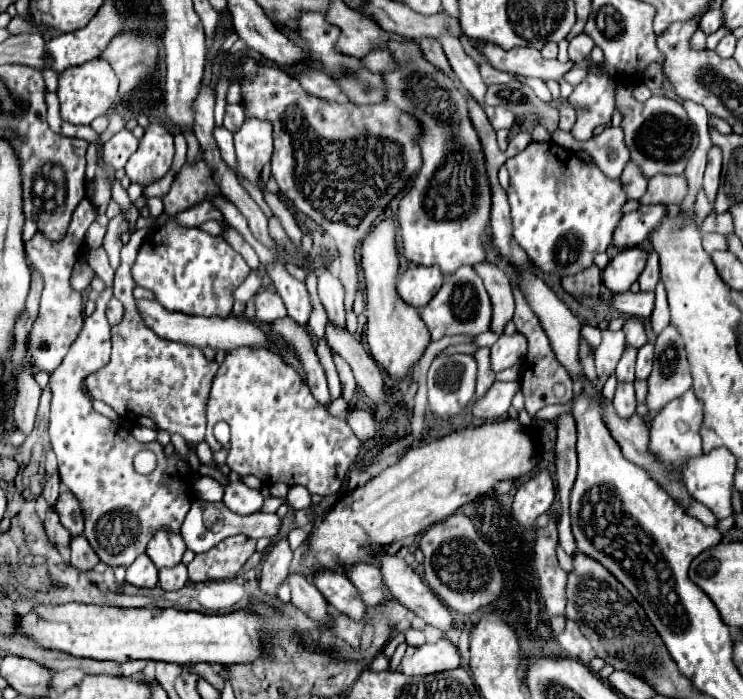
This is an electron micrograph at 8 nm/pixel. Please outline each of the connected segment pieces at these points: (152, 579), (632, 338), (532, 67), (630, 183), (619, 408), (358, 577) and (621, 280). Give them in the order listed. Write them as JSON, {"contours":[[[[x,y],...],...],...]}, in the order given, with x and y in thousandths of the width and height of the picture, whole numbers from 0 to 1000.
{"contours":[[[[188,793],[170,815],[170,833],[191,841],[207,841],[213,833],[213,813],[197,793]]],[[[845,455],[843,464],[840,464],[840,478],[843,478],[843,492],[851,492],[853,498],[861,498],[872,489],[872,481],[869,481],[869,466],[861,455]]],[[[651,60],[651,69],[643,69],[649,77],[657,80],[659,94],[684,106],[703,106],[719,109],[727,114],[754,114],[762,103],[773,97],[773,89],[754,89],[751,83],[735,86],[729,83],[727,72],[719,66],[694,66],[689,72],[678,72],[668,63]]],[[[851,232],[843,235],[837,252],[834,252],[834,260],[837,260],[837,269],[840,269],[840,278],[845,286],[859,286],[869,278],[869,263],[872,258],[867,252],[861,252],[861,246],[856,246],[856,240],[851,240]]],[[[832,546],[829,561],[826,561],[826,584],[832,595],[845,598],[856,587],[856,572],[853,572],[853,546]]],[[[485,804],[485,807],[471,807],[471,810],[466,810],[460,818],[468,824],[468,830],[479,838],[482,847],[490,844],[490,841],[498,841],[498,844],[501,844],[501,841],[514,838],[511,815],[509,815],[506,810],[501,810],[501,807],[490,807],[490,804]]],[[[843,355],[834,358],[824,375],[810,386],[810,403],[826,421],[845,418],[848,409],[859,401],[861,389],[869,381],[872,361],[867,355]]]]}

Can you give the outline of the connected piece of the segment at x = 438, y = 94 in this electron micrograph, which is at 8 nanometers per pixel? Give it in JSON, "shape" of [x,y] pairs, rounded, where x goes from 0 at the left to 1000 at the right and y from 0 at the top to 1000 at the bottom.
{"shape":[[[522,63],[533,80],[549,80],[549,92],[541,92],[538,100],[520,103],[522,109],[522,143],[530,146],[538,157],[557,163],[573,183],[573,192],[565,195],[565,212],[571,235],[557,255],[555,269],[538,286],[536,298],[536,326],[541,340],[541,366],[549,375],[563,381],[590,381],[595,392],[608,392],[624,378],[646,378],[651,372],[651,352],[649,352],[649,332],[659,315],[659,275],[657,275],[657,255],[651,252],[651,226],[646,217],[646,203],[641,186],[630,172],[627,140],[622,132],[603,114],[592,100],[579,94],[565,69],[560,63]]]}

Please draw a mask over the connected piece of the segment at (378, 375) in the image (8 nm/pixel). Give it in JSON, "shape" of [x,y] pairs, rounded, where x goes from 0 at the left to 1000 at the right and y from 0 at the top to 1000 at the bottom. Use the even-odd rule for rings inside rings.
{"shape":[[[447,464],[439,466],[439,484],[441,492],[450,504],[455,504],[474,526],[476,541],[482,552],[493,561],[493,567],[506,578],[520,575],[517,564],[517,541],[511,524],[501,515],[501,509],[490,501],[490,495],[468,475],[468,472],[455,472]]]}

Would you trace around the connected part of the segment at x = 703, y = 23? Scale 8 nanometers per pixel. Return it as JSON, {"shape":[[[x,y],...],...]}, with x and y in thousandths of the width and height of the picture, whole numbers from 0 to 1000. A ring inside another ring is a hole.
{"shape":[[[956,14],[956,17],[950,17],[950,20],[945,23],[945,29],[942,29],[942,43],[945,43],[948,49],[964,46],[969,37],[972,37],[972,34],[969,34],[969,14]]]}

